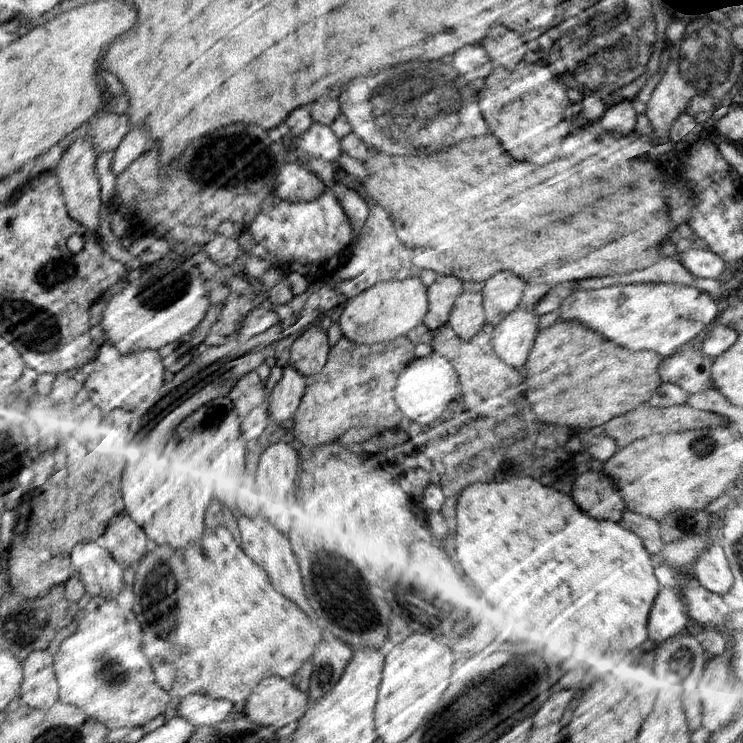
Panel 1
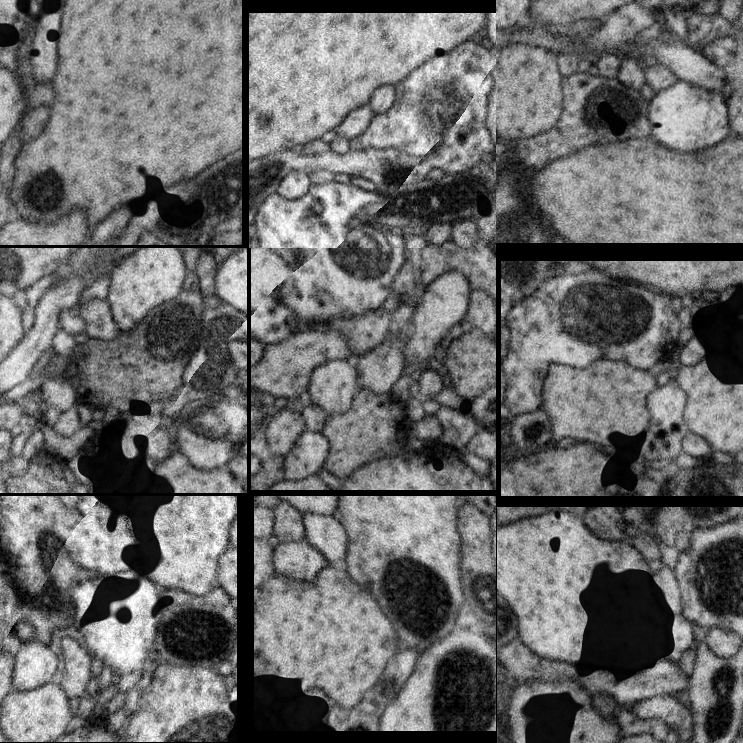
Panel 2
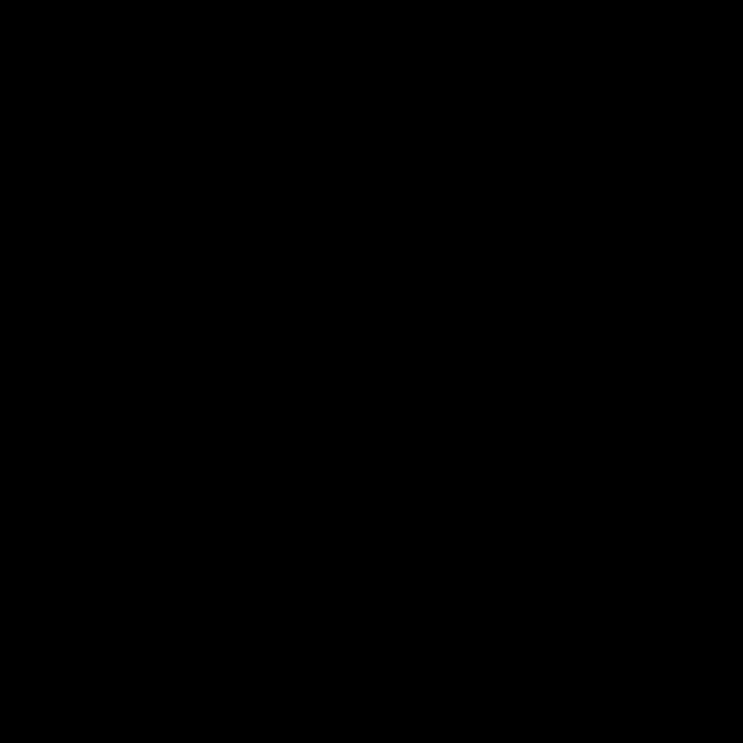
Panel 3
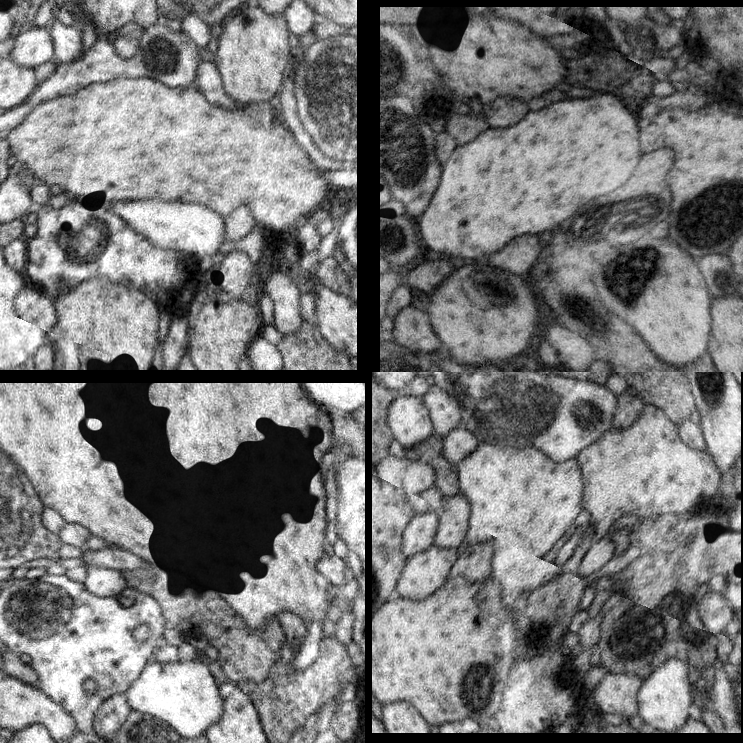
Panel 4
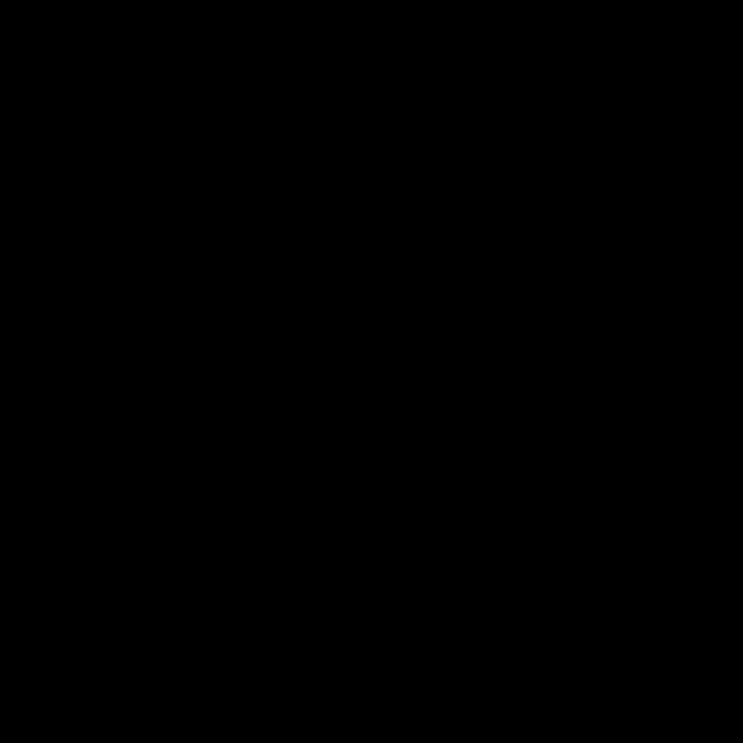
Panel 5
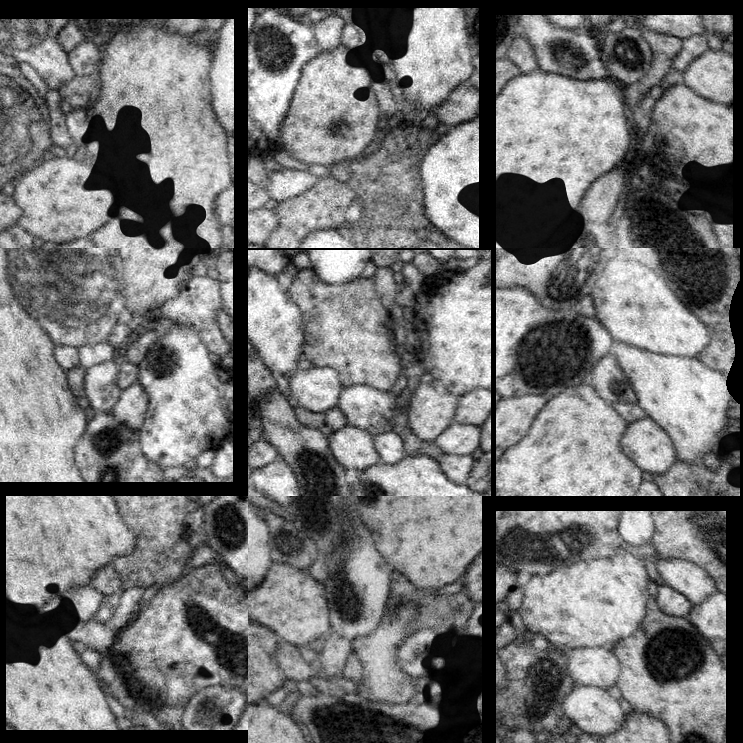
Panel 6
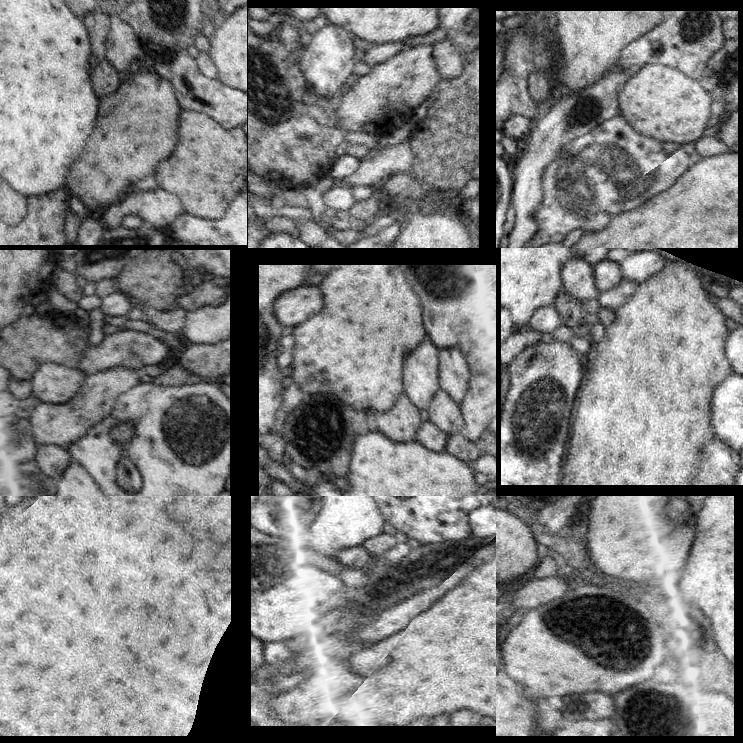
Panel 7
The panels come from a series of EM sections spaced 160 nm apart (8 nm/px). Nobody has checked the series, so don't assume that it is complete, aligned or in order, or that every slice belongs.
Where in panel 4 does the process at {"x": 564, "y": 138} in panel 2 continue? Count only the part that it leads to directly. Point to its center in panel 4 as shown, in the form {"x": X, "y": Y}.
{"x": 161, "y": 55}

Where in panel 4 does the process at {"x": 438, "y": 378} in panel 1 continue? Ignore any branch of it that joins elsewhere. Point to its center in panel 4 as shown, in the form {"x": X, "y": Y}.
{"x": 265, "y": 359}

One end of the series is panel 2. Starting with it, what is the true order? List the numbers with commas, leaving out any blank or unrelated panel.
2, 7, 4, 6, 1

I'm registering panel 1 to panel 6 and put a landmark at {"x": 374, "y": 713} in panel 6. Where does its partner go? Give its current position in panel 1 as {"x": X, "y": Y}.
{"x": 29, "y": 441}

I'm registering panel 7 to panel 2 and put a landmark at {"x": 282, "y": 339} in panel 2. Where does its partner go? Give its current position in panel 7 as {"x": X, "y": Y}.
{"x": 75, "y": 436}

